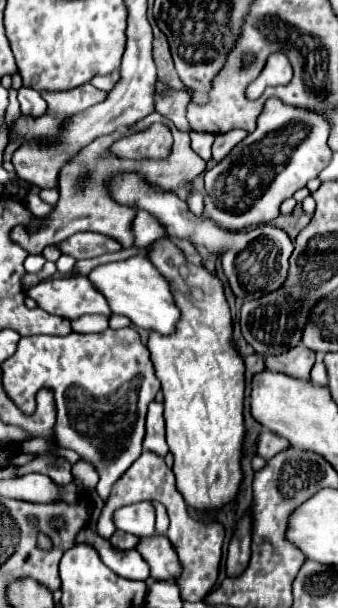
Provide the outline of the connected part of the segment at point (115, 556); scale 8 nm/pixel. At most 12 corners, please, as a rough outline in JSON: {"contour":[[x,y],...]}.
{"contour":[[91,526],[77,542],[95,546],[105,566],[129,580],[149,578],[137,550],[119,550],[97,536]]}

